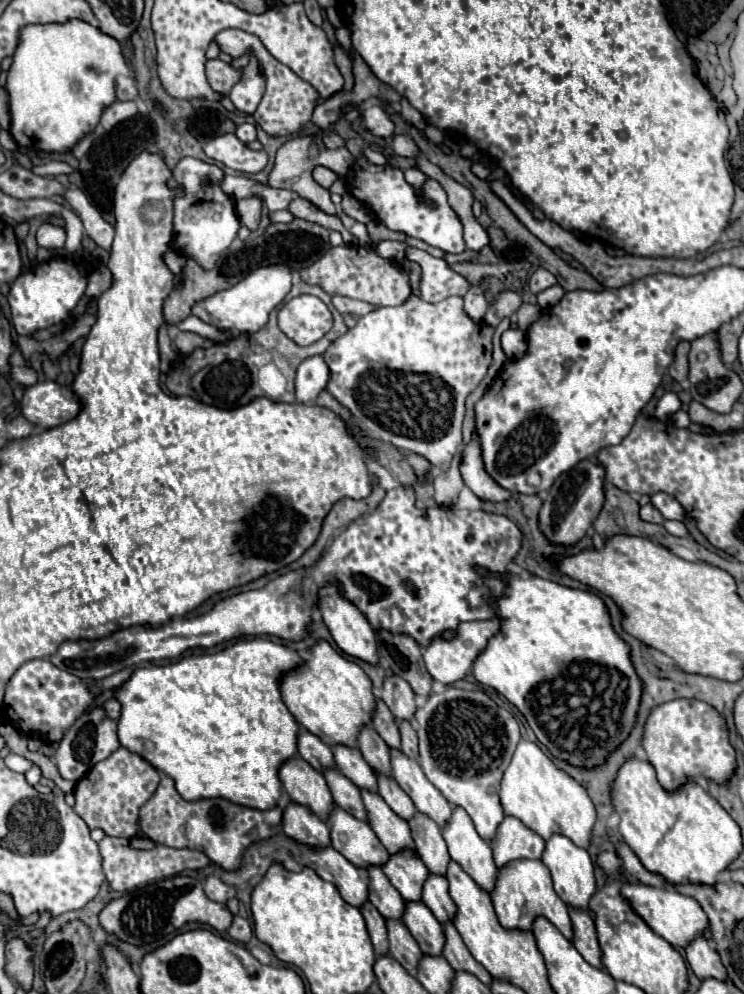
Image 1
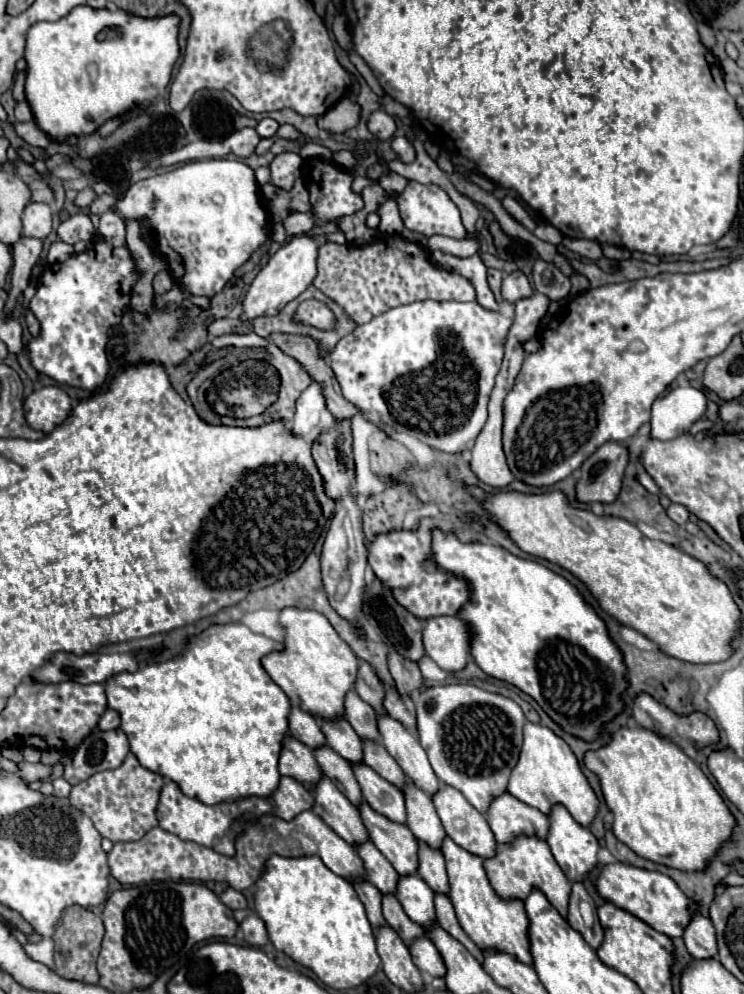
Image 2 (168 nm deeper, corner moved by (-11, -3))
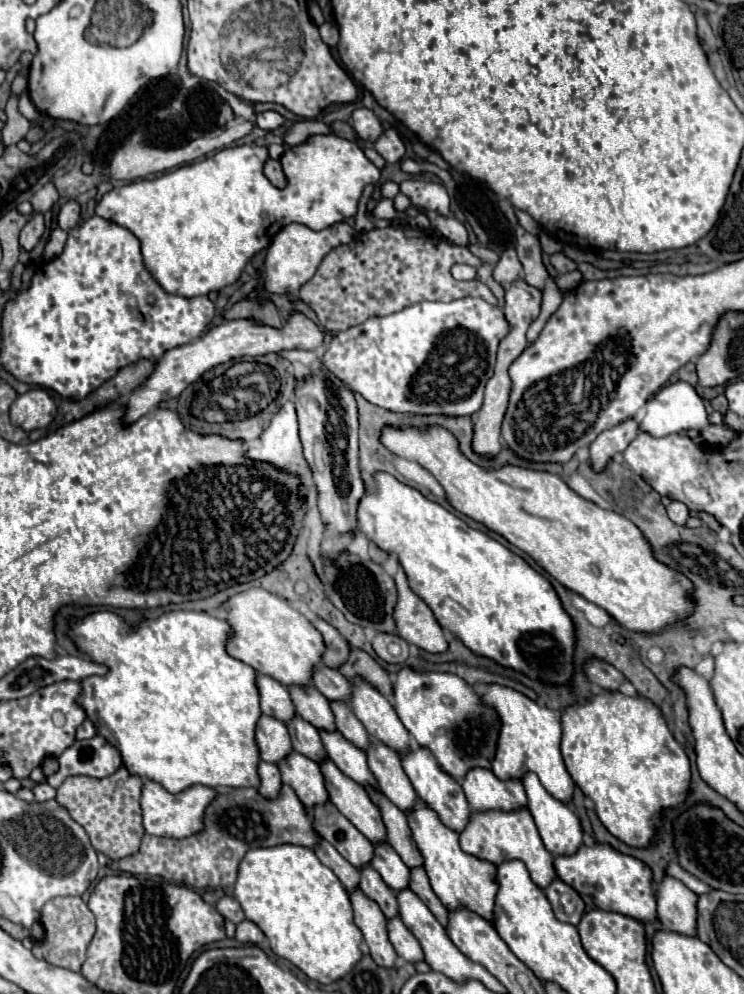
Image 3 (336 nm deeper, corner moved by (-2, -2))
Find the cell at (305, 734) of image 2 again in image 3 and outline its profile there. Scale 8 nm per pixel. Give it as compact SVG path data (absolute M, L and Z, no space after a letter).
M258 674L258 690L260 690L260 708L262 714L272 716L280 722L290 722L296 716L292 698L288 694L288 688L280 682L274 682L272 678L266 678Z

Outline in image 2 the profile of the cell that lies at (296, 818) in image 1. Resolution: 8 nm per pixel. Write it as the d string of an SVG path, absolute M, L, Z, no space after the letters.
M281 777L277 791L271 795L273 813L281 819L293 819L297 813L313 807L313 793L291 777Z

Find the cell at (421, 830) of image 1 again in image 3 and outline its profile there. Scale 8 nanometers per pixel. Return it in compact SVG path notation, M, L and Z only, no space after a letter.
M374 742L374 746L370 746L370 754L366 756L372 774L376 776L382 788L382 794L402 812L412 812L418 804L418 794L414 792L412 782L402 770L400 756L380 742Z

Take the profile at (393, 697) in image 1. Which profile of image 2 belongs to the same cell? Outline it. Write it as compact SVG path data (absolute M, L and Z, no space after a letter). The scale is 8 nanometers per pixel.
M389 651L387 663L389 663L389 671L395 679L395 687L401 695L411 695L415 689L421 689L423 677L421 677L417 663L403 659L397 651Z

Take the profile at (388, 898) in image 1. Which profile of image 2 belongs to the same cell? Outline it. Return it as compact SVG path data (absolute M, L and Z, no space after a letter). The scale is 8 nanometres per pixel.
M371 841L353 845L353 849L363 859L367 881L371 881L381 893L395 893L399 873L393 869L387 857Z

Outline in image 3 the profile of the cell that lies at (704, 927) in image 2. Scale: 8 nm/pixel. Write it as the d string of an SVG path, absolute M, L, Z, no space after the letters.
M664 876L662 884L656 888L658 898L658 920L664 930L696 936L696 902L698 896L686 888L680 880Z

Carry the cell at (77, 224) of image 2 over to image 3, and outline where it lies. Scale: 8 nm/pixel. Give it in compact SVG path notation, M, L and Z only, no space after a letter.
M76 200L66 202L58 214L58 226L62 230L70 230L78 224L78 220L80 220L80 204Z

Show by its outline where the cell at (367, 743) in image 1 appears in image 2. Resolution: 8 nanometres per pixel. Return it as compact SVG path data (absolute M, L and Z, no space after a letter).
M353 689L345 695L345 719L353 725L361 739L381 739L375 721L375 709L365 703Z

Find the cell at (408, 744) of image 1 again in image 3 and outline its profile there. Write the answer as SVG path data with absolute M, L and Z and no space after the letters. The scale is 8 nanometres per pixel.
M352 648L350 660L340 668L340 672L342 672L348 680L352 680L354 676L362 676L370 686L374 686L380 694L384 694L384 696L388 696L388 698L390 698L392 692L394 692L394 684L392 684L390 676L374 662L372 656L368 656L368 654L362 652L362 650L354 650L354 648Z

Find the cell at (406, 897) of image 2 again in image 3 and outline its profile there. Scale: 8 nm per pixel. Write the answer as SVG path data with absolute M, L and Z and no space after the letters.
M376 844L372 868L394 892L402 892L410 886L410 868L402 862L390 844Z

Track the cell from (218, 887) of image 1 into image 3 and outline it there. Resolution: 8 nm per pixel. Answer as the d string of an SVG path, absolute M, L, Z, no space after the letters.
M222 896L218 902L216 902L216 910L226 918L226 920L232 920L234 924L242 922L246 916L244 916L244 910L240 908L240 904L232 898L232 896Z

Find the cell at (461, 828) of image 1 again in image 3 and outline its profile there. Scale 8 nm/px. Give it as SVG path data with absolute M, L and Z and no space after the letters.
M414 748L406 758L402 758L402 768L404 768L406 776L410 778L418 798L438 814L440 822L446 828L460 834L466 828L466 824L470 822L470 812L472 812L470 804L466 802L466 796L462 792L462 786L454 778L450 778L446 772L442 772L440 766L434 762L434 756L422 748Z

